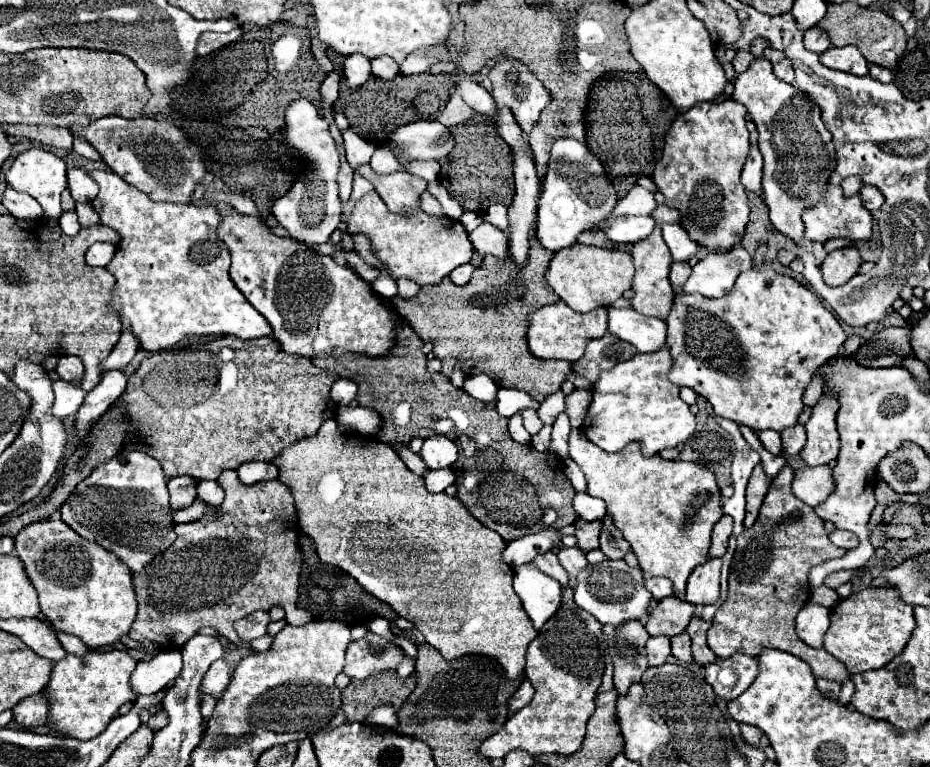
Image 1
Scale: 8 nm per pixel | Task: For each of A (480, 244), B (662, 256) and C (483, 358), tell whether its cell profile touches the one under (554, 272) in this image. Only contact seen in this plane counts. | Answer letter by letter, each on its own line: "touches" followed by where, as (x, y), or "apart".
A: apart
B: touches (634, 269)
C: touches (548, 282)

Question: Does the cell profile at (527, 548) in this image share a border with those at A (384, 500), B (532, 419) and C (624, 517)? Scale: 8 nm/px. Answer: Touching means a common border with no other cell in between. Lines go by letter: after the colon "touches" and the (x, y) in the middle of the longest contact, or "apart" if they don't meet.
A: touches (503, 559)
B: apart
C: apart

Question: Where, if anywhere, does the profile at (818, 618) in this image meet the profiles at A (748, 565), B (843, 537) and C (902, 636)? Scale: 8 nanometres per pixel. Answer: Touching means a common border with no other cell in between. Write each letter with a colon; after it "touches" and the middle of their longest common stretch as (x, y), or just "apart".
A: touches (796, 632)
B: apart
C: touches (827, 628)

